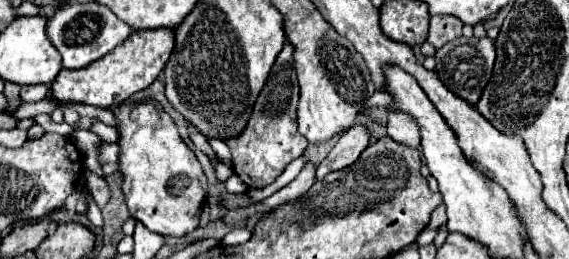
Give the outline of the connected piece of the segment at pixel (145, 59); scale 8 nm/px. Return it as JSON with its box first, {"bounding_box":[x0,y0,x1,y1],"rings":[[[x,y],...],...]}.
{"bounding_box":[52,28,174,108],"rings":[[[174,28],[134,30],[128,36],[126,44],[114,48],[114,52],[106,54],[102,60],[96,60],[94,64],[88,64],[80,70],[62,68],[52,84],[52,96],[60,102],[82,102],[100,108],[128,100],[134,92],[144,90],[160,76],[174,48],[174,34]]]}

